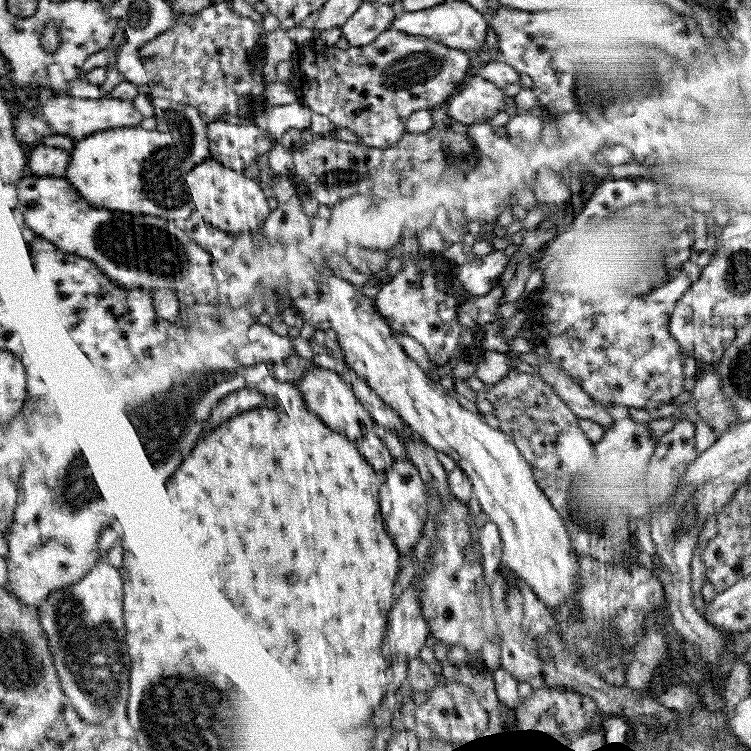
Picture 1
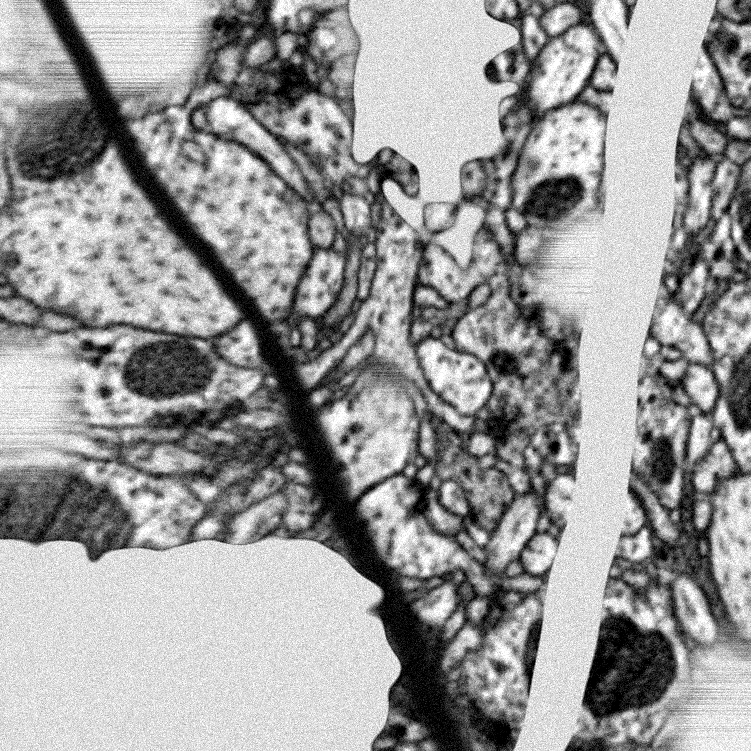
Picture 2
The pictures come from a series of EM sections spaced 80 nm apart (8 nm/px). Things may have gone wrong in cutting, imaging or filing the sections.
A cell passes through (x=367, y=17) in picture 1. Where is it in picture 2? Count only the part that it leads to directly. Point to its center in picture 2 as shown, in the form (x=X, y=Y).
(x=699, y=381)

